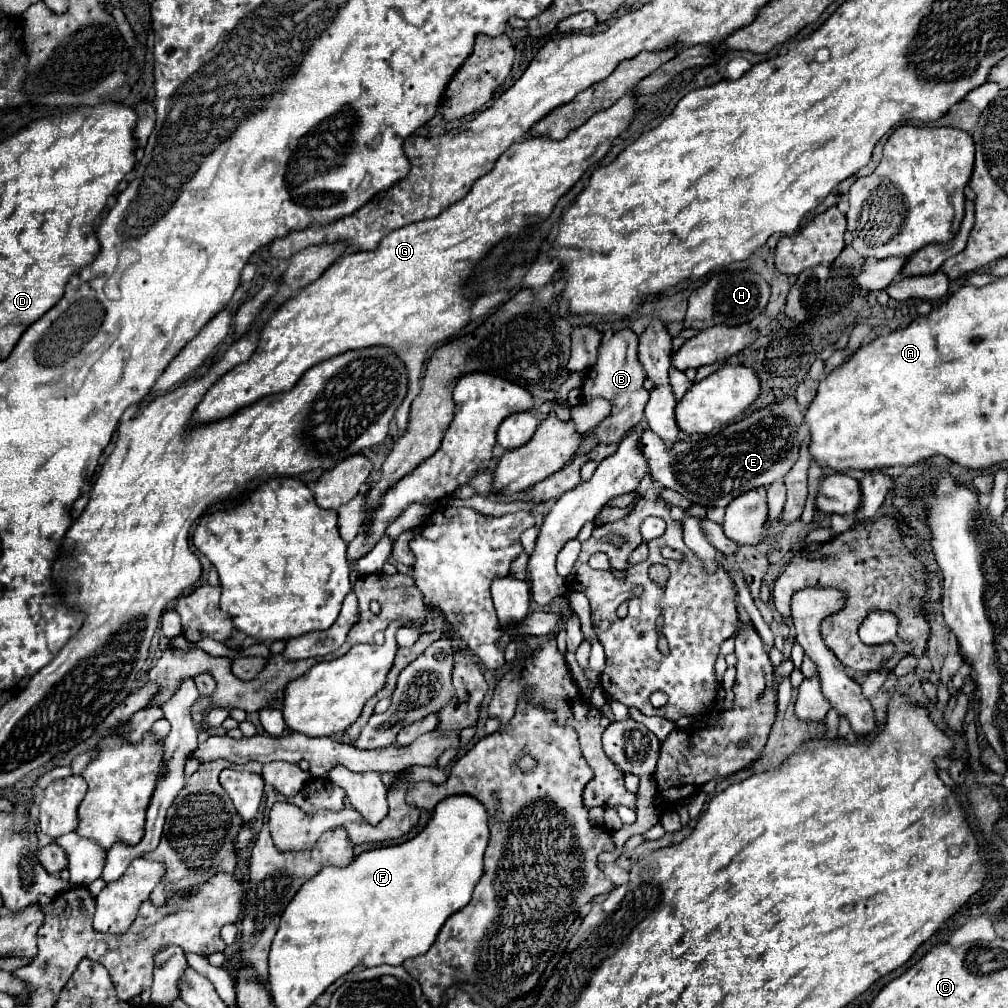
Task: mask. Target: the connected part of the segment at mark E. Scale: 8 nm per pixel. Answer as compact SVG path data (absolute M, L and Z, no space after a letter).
M786 397L764 409L752 411L748 417L728 425L716 435L698 441L678 441L670 449L666 449L656 433L646 429L640 437L640 451L644 451L644 457L648 459L652 479L662 487L674 489L690 503L702 507L726 507L738 495L786 477L790 465L798 459L800 443L794 433L796 421L802 419L804 415L800 413L796 399Z

